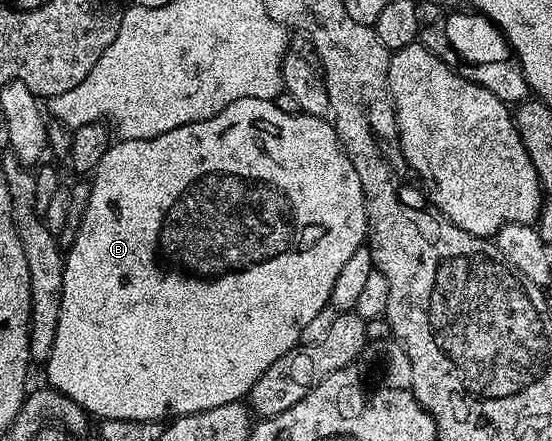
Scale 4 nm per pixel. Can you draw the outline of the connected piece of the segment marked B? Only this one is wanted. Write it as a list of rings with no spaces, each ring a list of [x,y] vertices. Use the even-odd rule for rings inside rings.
[[[243,98],[239,102],[231,102],[215,118],[207,118],[203,122],[191,122],[187,126],[179,126],[175,130],[167,130],[167,134],[159,134],[150,140],[122,140],[110,143],[106,153],[100,158],[97,168],[91,173],[90,201],[87,202],[86,213],[83,214],[82,226],[75,235],[74,244],[64,253],[65,269],[63,270],[63,286],[61,287],[61,305],[59,306],[59,326],[55,330],[55,346],[51,350],[49,359],[44,365],[49,375],[48,383],[57,391],[71,398],[77,405],[84,408],[90,417],[101,420],[155,420],[168,421],[170,418],[195,414],[203,410],[211,410],[215,406],[227,406],[244,401],[249,391],[263,378],[263,370],[271,366],[271,362],[279,362],[287,350],[297,347],[301,343],[301,331],[319,310],[323,310],[331,298],[331,286],[335,286],[335,277],[343,265],[351,259],[351,254],[359,250],[366,243],[369,217],[365,210],[365,195],[363,186],[359,182],[359,174],[355,174],[355,166],[351,166],[351,158],[345,153],[345,148],[333,129],[332,123],[323,116],[306,116],[300,110],[284,112],[280,103],[259,98]]]

